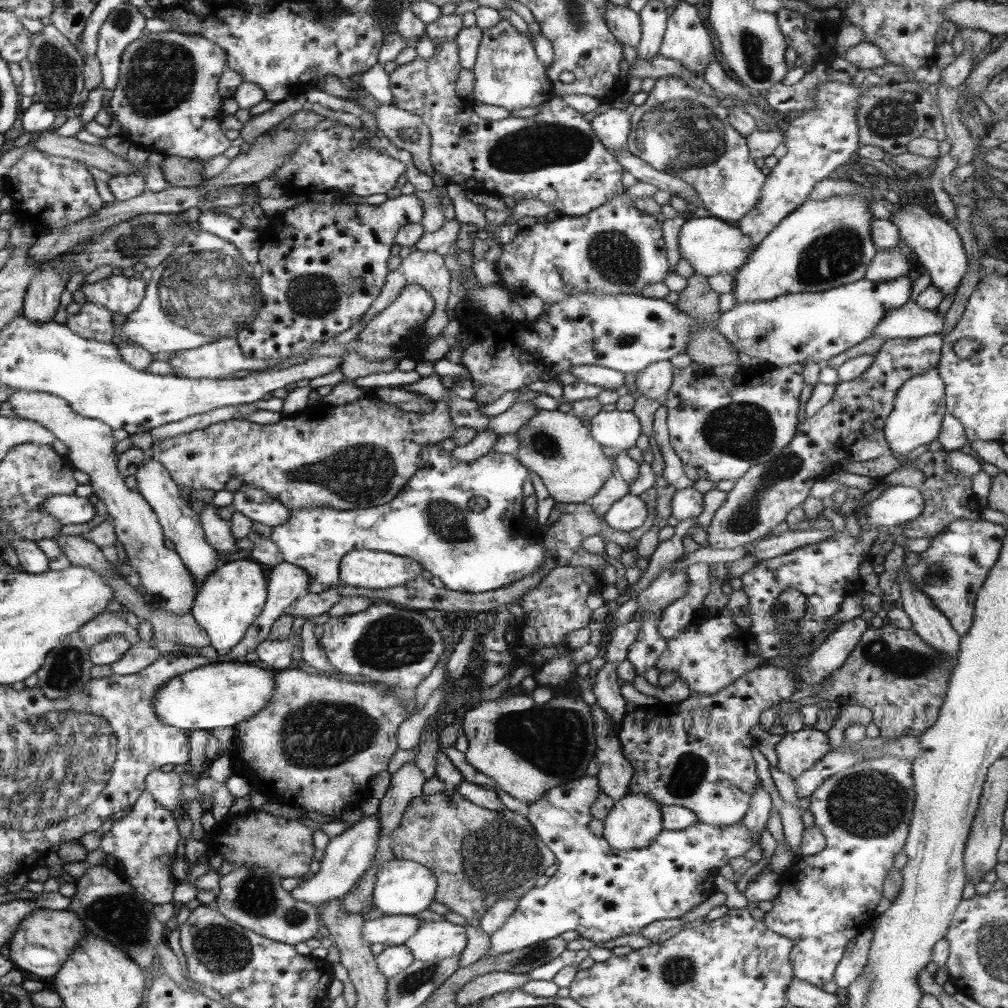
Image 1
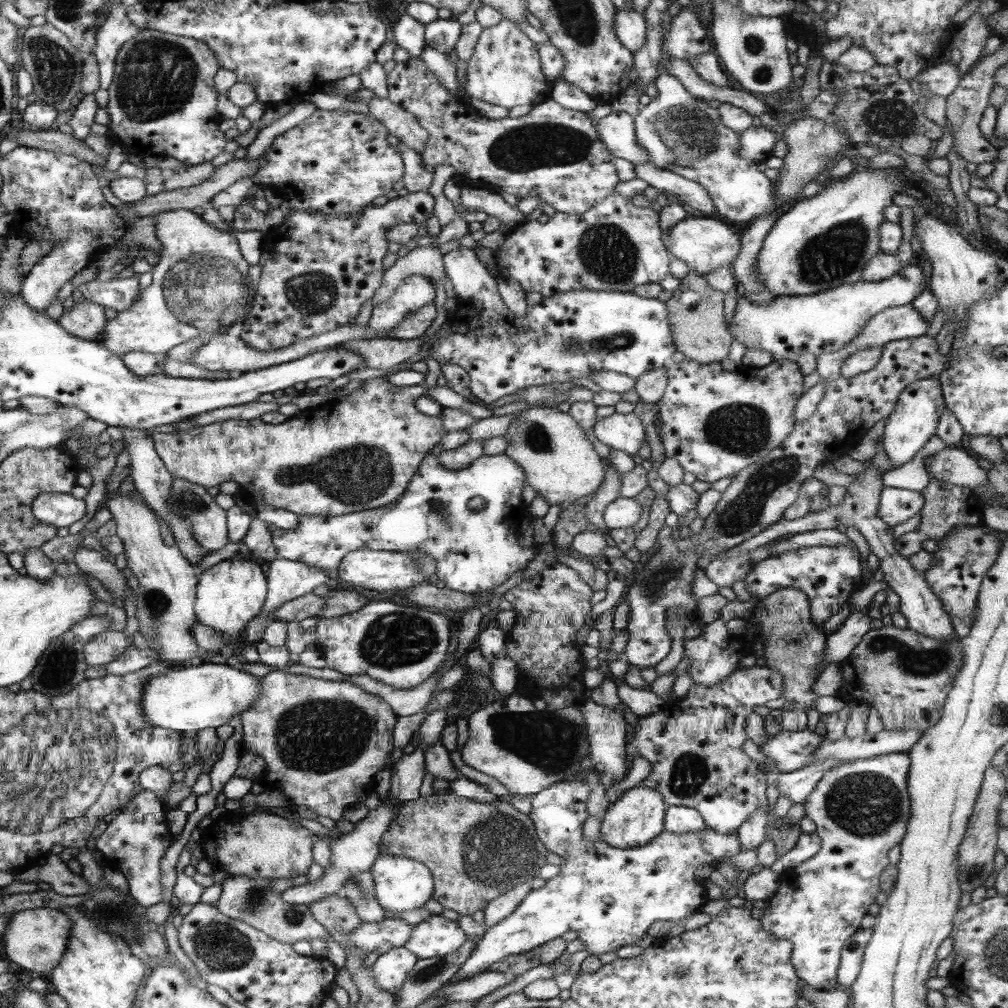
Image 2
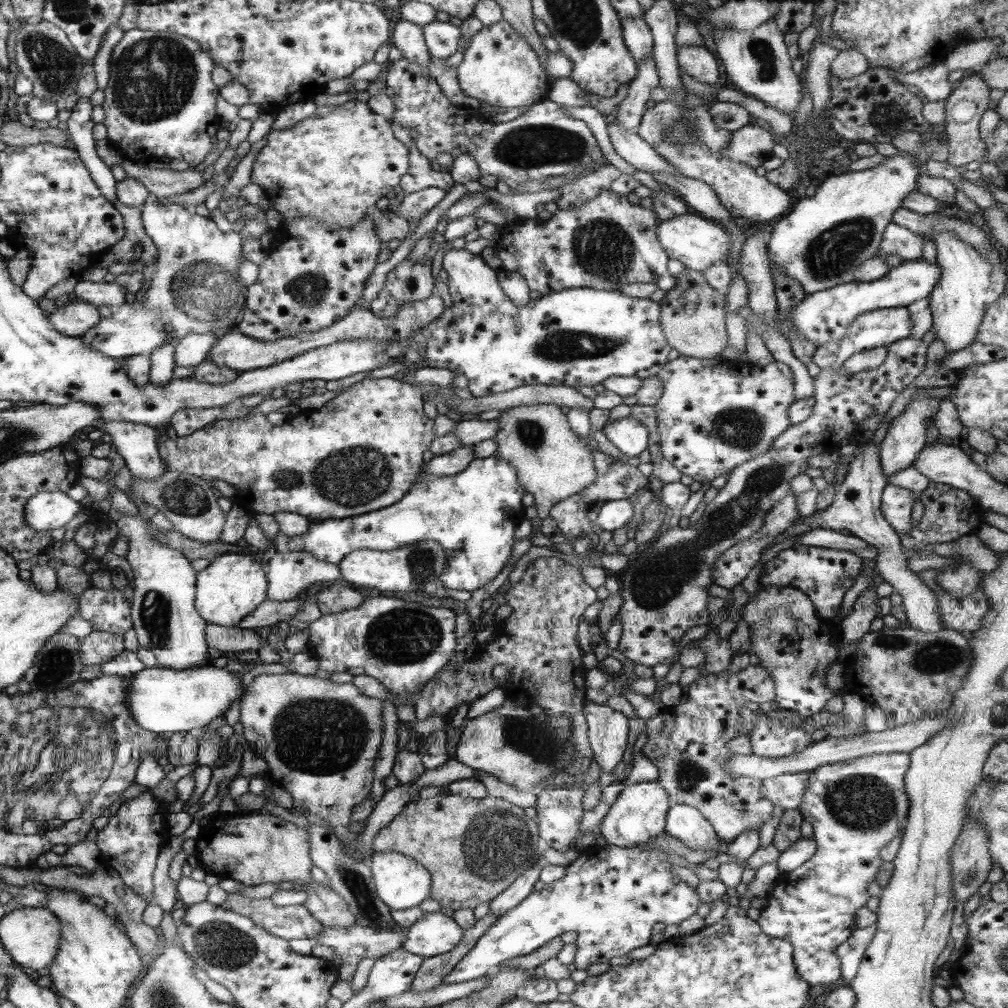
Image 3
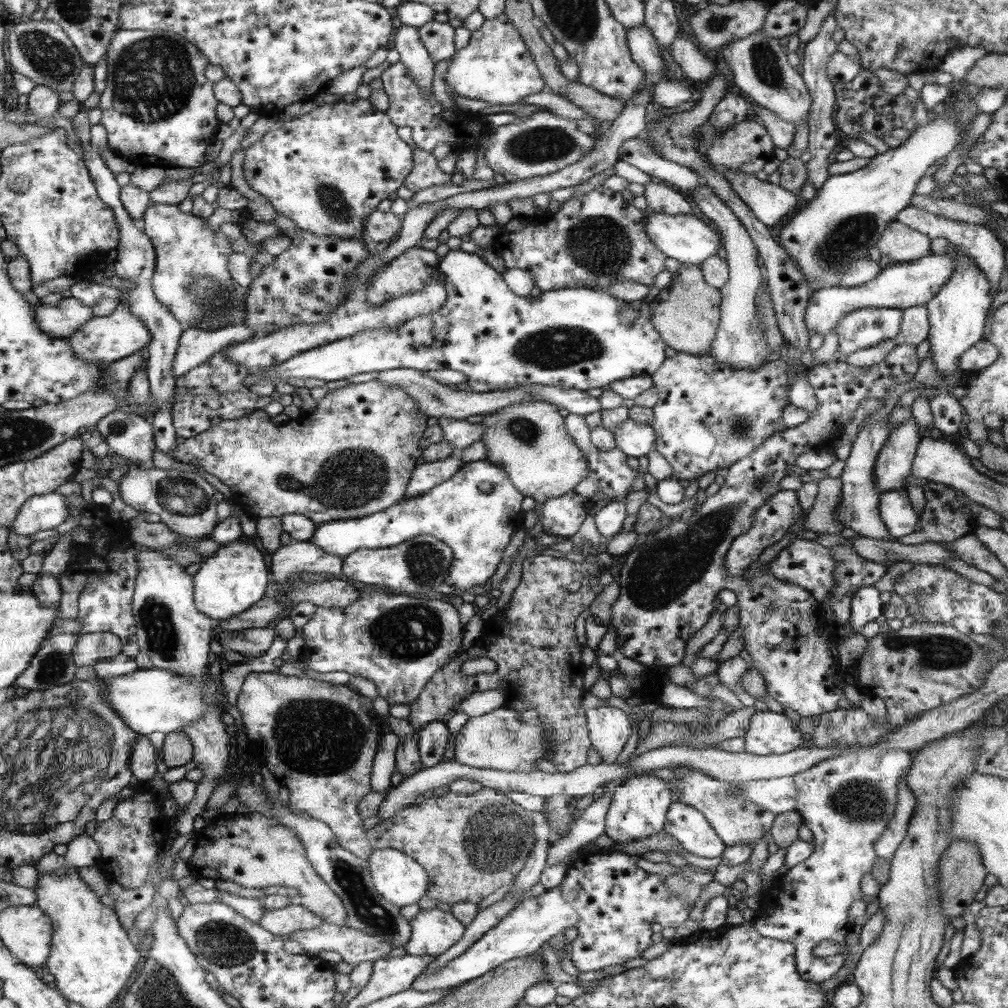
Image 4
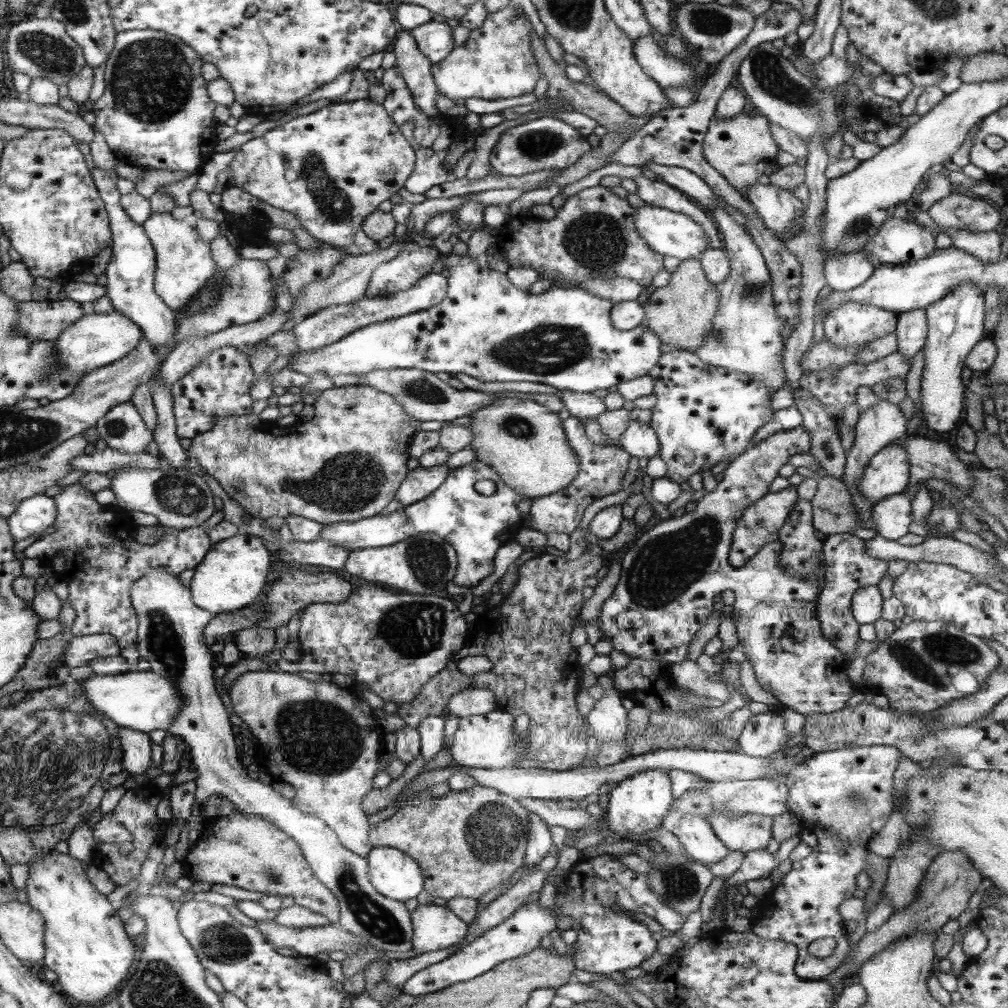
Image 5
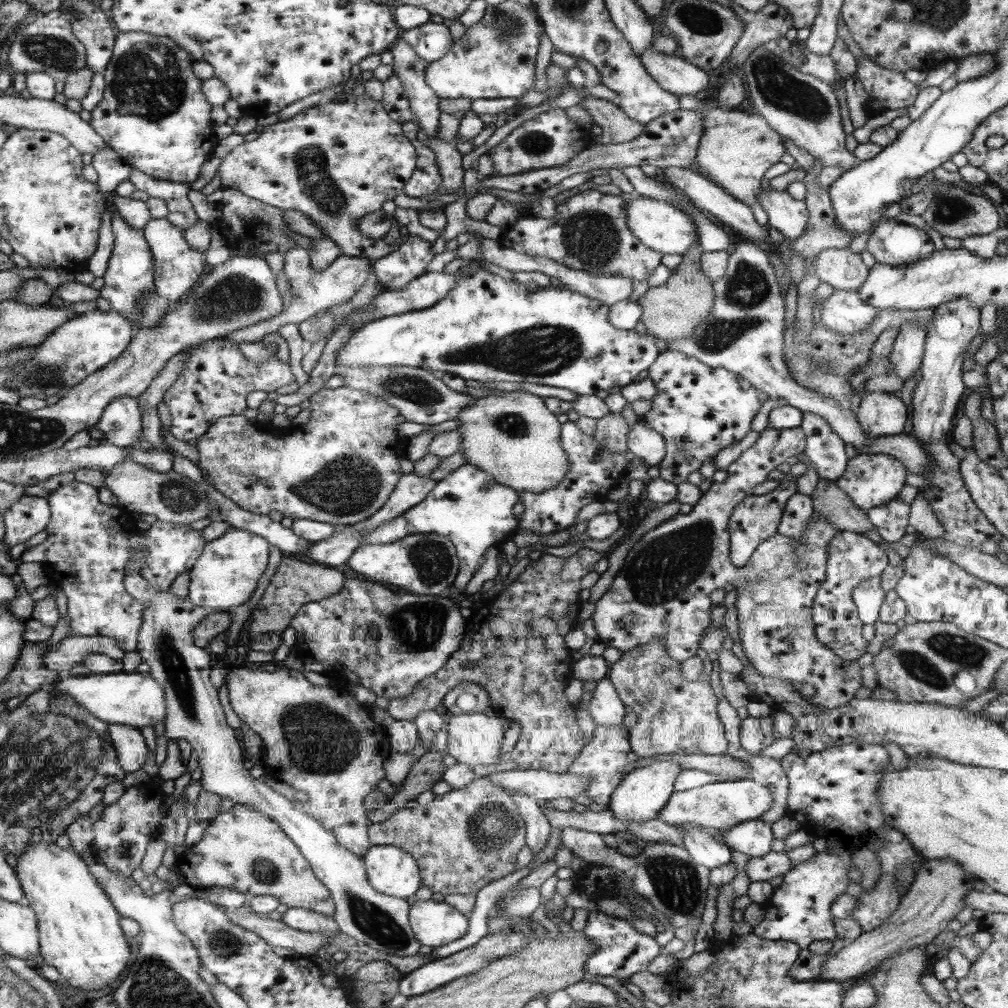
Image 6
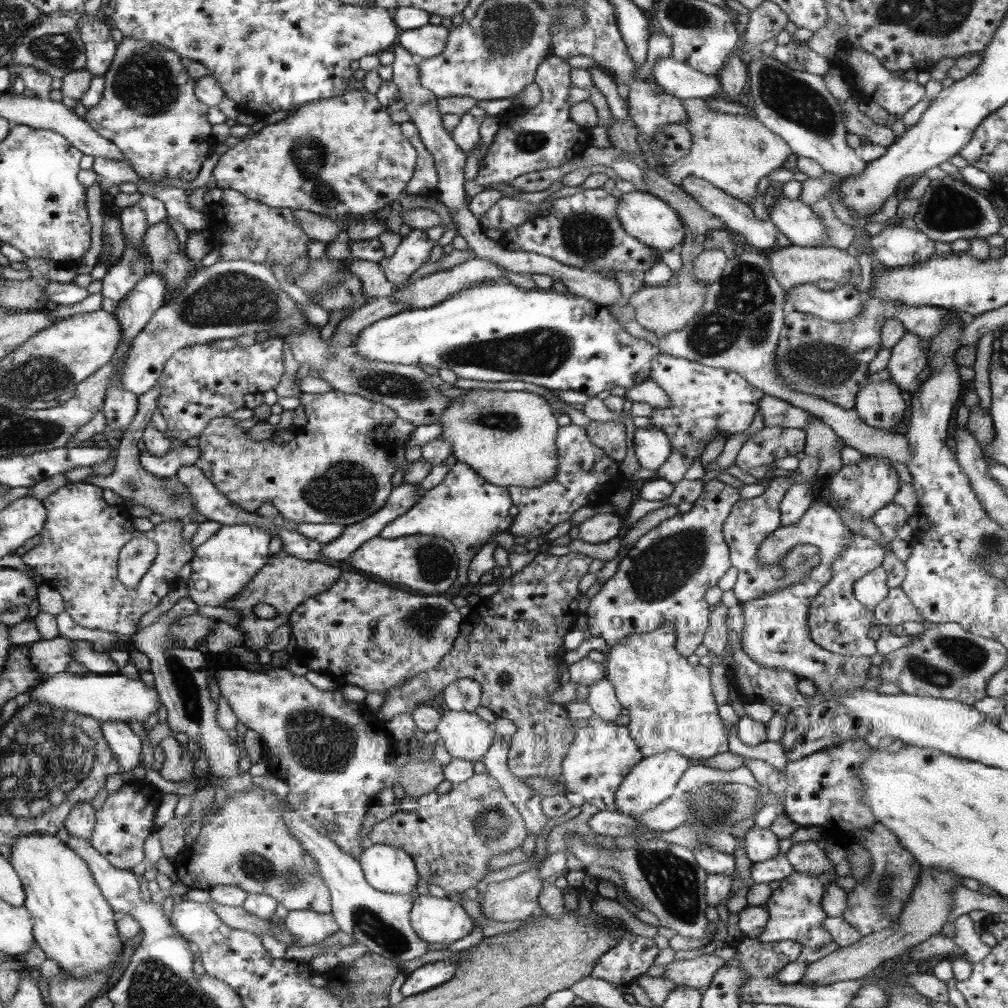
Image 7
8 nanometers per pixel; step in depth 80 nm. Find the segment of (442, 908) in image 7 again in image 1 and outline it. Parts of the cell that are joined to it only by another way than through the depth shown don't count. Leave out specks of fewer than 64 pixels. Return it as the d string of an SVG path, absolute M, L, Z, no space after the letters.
M423 921L419 931L411 936L405 946L415 961L437 962L458 957L467 946L465 926L442 921Z

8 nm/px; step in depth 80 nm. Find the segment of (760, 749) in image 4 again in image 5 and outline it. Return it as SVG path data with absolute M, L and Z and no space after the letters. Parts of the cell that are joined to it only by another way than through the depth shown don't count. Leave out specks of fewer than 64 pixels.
M766 711L753 714L744 725L738 738L739 746L744 754L766 758L774 754L782 754L782 749L790 743L790 735L784 729L784 718L780 711Z

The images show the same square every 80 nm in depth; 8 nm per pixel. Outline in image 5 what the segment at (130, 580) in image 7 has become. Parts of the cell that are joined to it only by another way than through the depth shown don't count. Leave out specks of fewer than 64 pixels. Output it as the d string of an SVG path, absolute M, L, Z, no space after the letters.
M150 569L130 586L132 606L138 619L139 655L150 662L150 671L164 675L179 688L183 708L167 733L179 736L189 747L191 762L195 764L195 802L201 804L216 794L230 800L238 811L254 813L275 823L302 848L311 869L339 899L342 908L340 927L366 939L369 946L384 952L415 950L414 927L405 902L388 898L371 883L367 858L354 854L339 841L338 835L323 820L304 814L290 799L282 797L269 784L252 780L242 770L238 748L234 742L228 710L220 700L212 680L212 656L206 641L207 624L212 614L195 606L190 587L184 586L178 575L164 569Z

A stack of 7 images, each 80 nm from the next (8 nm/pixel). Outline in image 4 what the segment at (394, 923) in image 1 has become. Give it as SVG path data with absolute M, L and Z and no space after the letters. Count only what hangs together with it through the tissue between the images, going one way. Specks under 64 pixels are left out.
M323 922L320 926L310 930L295 930L289 936L281 936L285 941L295 941L305 949L306 954L318 956L321 952L336 952L342 961L356 966L363 962L376 961L388 956L392 952L392 944L384 942L381 936L369 935L356 927L336 926Z

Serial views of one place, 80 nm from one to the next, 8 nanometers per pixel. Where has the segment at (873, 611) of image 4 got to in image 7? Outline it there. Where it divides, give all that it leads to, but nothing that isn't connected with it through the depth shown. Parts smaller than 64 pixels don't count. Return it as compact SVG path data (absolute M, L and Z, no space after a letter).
M882 564L874 567L874 570L868 571L864 576L861 576L853 586L856 601L862 603L866 609L874 611L876 606L884 601L888 595L887 578L888 574L884 571Z

